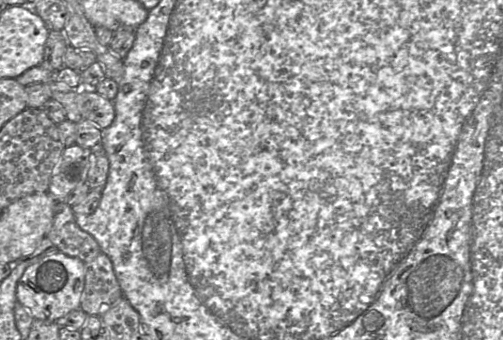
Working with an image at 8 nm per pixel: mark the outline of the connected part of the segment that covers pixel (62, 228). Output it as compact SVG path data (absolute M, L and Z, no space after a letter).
M57 202L51 229L47 237L58 251L89 262L102 252L97 241L83 231L75 221L72 207L65 202Z

